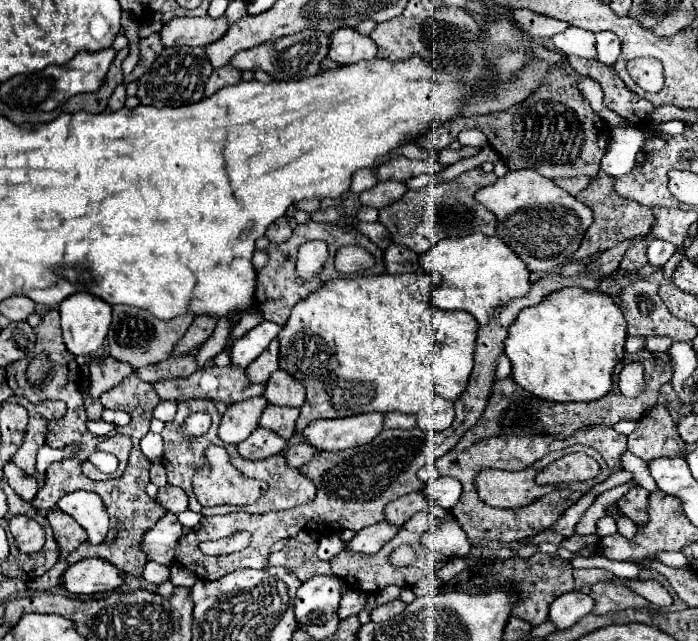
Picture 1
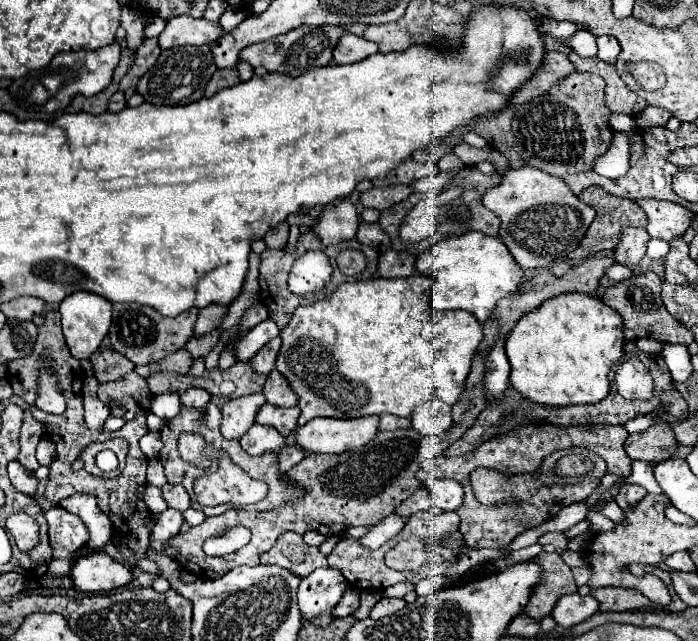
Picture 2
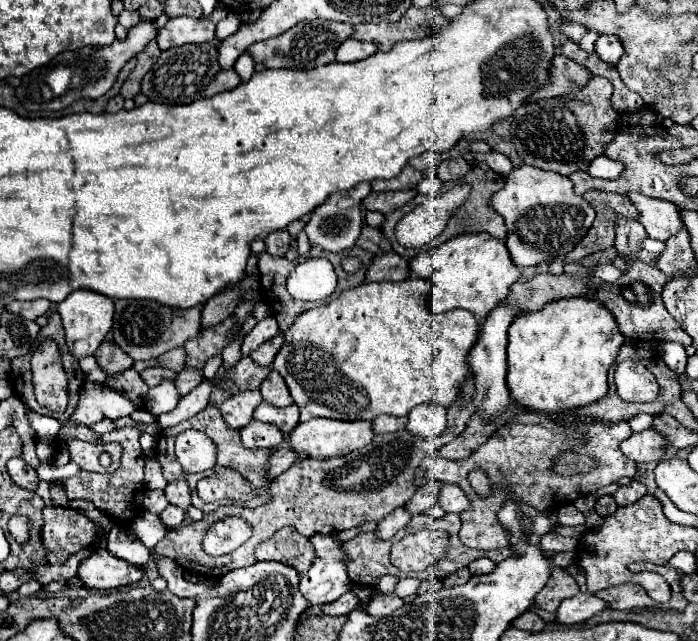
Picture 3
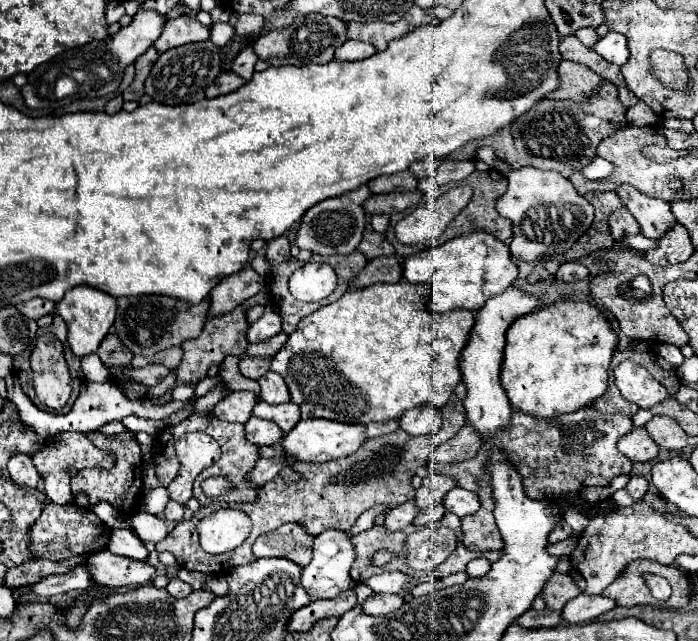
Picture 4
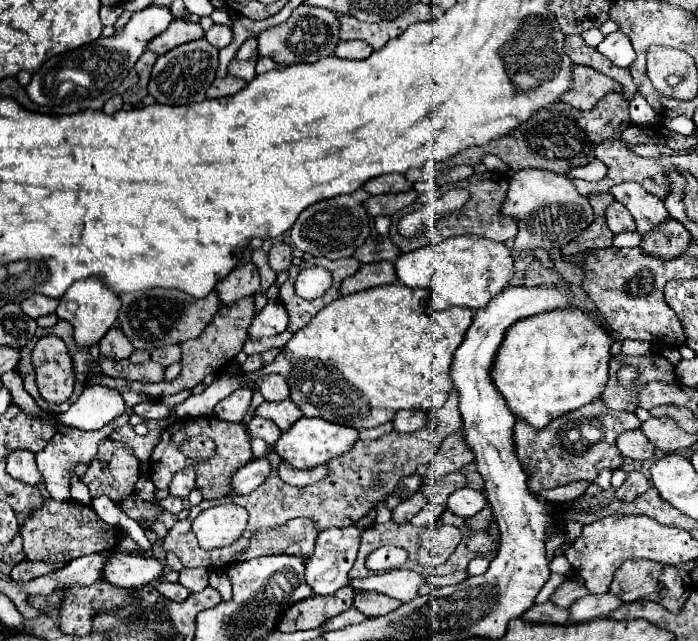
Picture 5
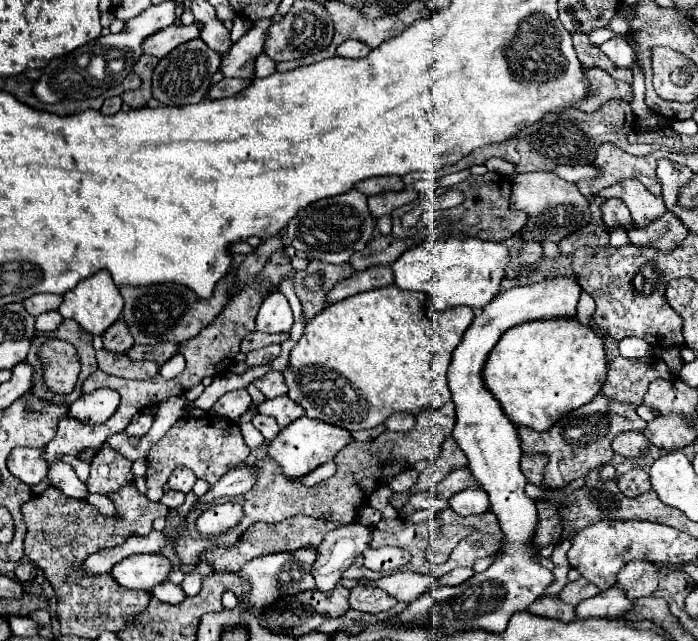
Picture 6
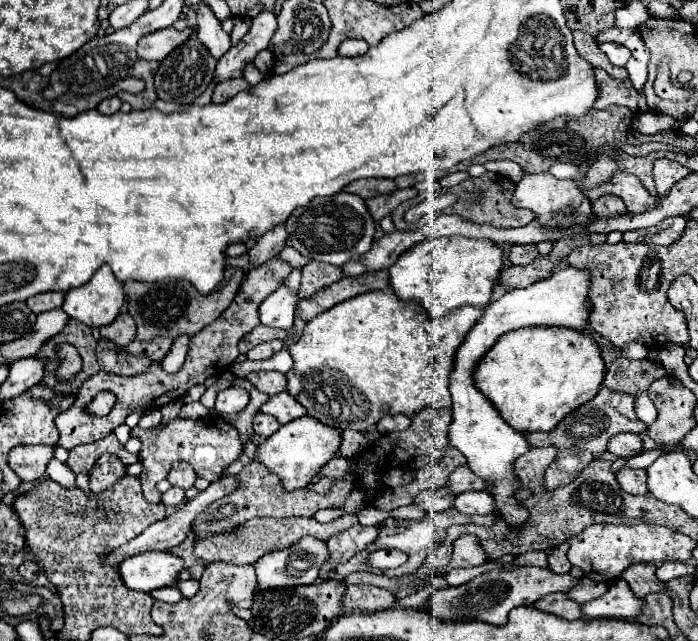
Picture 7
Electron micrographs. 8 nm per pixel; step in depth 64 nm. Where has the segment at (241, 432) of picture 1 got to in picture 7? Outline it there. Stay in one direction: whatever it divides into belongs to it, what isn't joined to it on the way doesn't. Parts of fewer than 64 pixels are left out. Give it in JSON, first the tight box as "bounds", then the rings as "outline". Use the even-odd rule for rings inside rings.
{"bounds":[214,386,250,414],"outline":[[[230,386],[230,388],[218,392],[214,408],[220,414],[236,414],[236,412],[240,412],[240,410],[246,408],[248,400],[250,400],[250,394],[244,388]]]}

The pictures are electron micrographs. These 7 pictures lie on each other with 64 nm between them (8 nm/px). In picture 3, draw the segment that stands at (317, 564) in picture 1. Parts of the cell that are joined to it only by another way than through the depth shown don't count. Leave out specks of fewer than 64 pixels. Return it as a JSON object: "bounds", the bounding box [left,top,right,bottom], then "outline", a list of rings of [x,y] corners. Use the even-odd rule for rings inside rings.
{"bounds":[256,528,314,574],"outline":[[[282,528],[272,538],[264,540],[264,544],[256,546],[256,558],[292,564],[304,574],[314,560],[314,548],[306,536],[296,532],[296,528]]]}

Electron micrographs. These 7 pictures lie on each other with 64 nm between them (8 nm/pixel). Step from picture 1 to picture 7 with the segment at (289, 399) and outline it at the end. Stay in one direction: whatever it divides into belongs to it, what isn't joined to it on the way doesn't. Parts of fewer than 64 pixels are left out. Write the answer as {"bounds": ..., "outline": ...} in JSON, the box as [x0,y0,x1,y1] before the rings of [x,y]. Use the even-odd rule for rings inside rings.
{"bounds":[246,372,286,394],"outline":[[[252,372],[246,376],[260,392],[264,394],[278,394],[286,390],[286,376],[280,372]]]}

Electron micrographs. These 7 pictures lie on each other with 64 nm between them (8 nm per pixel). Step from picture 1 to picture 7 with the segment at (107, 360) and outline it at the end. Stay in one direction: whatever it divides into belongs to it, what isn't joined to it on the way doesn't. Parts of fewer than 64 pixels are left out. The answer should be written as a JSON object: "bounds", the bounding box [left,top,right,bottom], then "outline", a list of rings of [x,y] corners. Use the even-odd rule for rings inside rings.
{"bounds":[100,310,136,346],"outline":[[[124,310],[112,324],[100,328],[100,334],[102,338],[116,342],[118,346],[126,346],[136,336],[136,324],[132,324],[132,316],[128,316],[128,312]]]}

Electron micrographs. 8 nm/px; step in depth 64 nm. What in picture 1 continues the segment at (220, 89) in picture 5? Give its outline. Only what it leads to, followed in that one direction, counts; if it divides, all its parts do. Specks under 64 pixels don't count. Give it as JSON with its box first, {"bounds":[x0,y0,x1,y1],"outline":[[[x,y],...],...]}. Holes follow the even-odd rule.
{"bounds":[204,64,240,96],"outline":[[[228,64],[228,66],[222,66],[222,68],[216,68],[216,70],[212,72],[212,76],[208,78],[208,84],[206,84],[204,94],[206,94],[206,96],[212,96],[212,94],[218,92],[220,88],[232,86],[232,84],[238,84],[238,82],[240,82],[240,70],[238,70],[238,68],[232,68],[230,64]]]}

